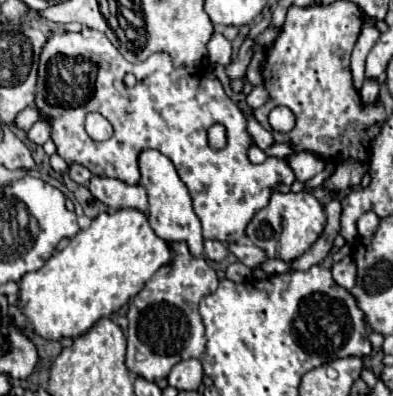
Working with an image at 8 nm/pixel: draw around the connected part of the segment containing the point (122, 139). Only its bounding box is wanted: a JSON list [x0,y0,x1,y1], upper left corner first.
[35,26,295,244]

